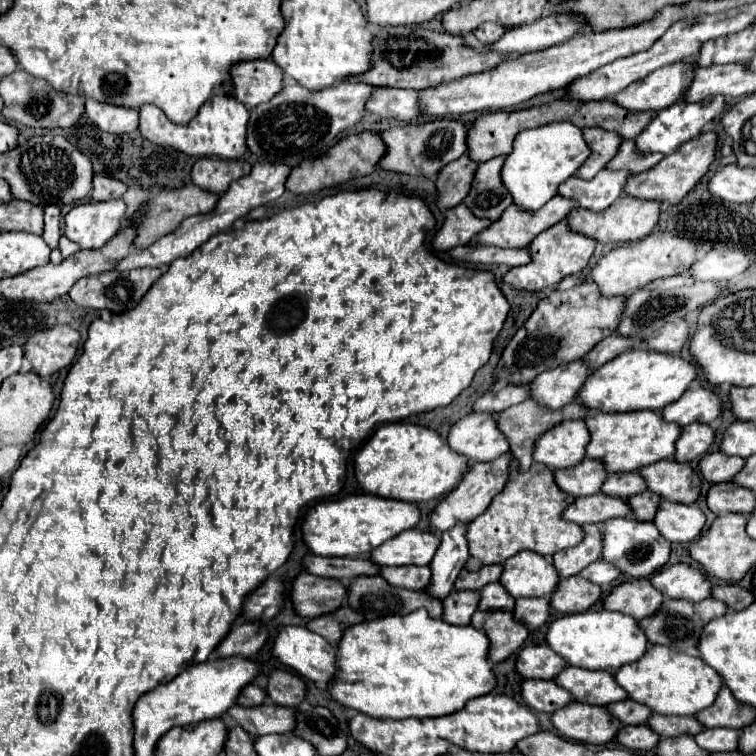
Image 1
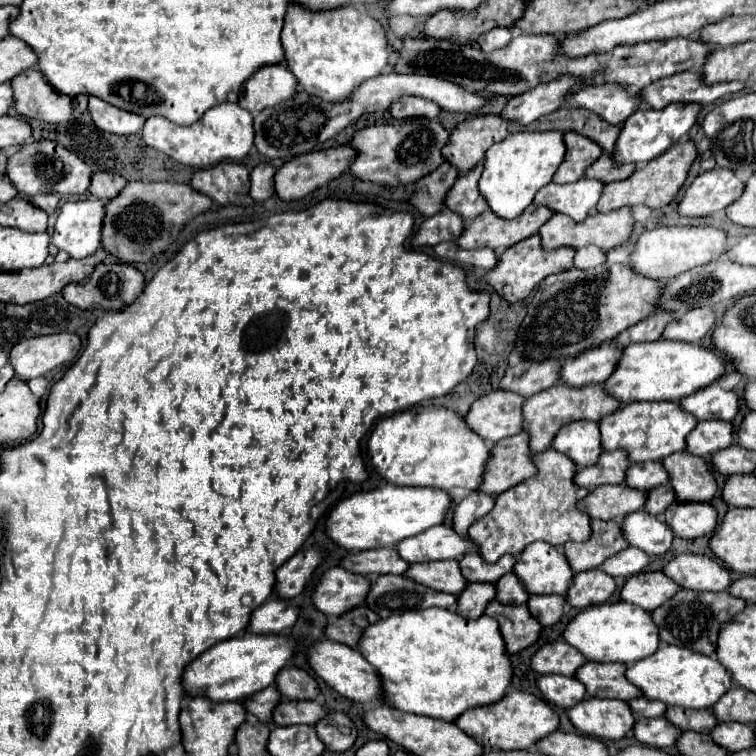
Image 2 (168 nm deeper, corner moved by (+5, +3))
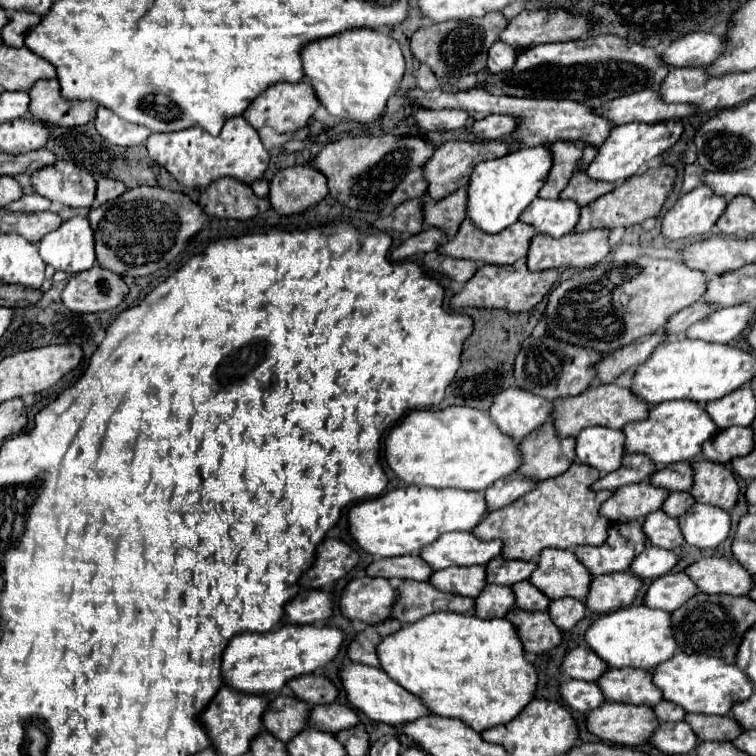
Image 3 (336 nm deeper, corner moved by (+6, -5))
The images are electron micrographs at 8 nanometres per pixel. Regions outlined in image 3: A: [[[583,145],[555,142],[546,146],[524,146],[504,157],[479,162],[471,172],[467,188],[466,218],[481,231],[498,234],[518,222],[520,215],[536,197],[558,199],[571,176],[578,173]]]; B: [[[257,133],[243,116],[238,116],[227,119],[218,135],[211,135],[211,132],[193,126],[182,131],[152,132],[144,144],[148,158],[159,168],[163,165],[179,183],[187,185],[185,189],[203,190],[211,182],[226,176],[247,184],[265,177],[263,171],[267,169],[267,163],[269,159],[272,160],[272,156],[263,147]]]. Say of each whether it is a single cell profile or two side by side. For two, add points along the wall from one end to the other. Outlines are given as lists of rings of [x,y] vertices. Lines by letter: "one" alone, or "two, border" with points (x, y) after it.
A: two, border (550, 144), (548, 149), (551, 153), (551, 166), (545, 182), (537, 193), (538, 195)
B: one

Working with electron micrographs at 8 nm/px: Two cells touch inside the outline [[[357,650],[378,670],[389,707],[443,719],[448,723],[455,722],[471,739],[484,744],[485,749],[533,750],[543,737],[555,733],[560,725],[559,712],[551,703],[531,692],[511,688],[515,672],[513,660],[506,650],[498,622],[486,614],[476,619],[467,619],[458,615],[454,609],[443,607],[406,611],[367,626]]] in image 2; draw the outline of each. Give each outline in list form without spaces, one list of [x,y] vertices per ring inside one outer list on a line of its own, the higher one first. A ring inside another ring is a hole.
[[[430,607],[412,610],[367,626],[357,645],[357,650],[371,663],[383,683],[385,701],[389,707],[399,708],[415,715],[443,719],[453,723],[465,711],[474,707],[492,706],[499,703],[513,683],[513,660],[506,650],[506,642],[498,622],[484,614],[476,619],[458,615],[454,609]]]
[[[511,688],[507,690],[507,694],[499,703],[492,706],[474,707],[472,710],[465,711],[455,721],[455,725],[471,739],[484,744],[485,749],[533,750],[543,737],[558,730],[560,717],[557,709],[551,703],[545,702],[541,696]]]

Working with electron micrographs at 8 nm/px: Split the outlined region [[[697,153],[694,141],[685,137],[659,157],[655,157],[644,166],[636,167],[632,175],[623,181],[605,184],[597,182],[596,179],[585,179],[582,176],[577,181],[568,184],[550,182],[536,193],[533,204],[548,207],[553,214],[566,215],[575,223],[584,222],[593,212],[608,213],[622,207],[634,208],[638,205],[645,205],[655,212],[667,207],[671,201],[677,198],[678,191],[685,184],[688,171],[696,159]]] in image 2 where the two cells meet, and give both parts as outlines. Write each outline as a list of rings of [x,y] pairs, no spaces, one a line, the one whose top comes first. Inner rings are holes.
[[[685,137],[675,143],[662,155],[655,157],[644,166],[635,168],[632,175],[623,181],[607,183],[603,187],[602,196],[596,204],[595,212],[608,213],[622,207],[634,208],[642,205],[650,207],[654,212],[667,205],[677,198],[680,188],[685,184],[690,166],[697,157],[697,146],[694,141]]]
[[[584,176],[568,184],[550,182],[536,193],[533,204],[548,207],[553,214],[566,215],[573,222],[581,223],[595,212],[604,185]]]

